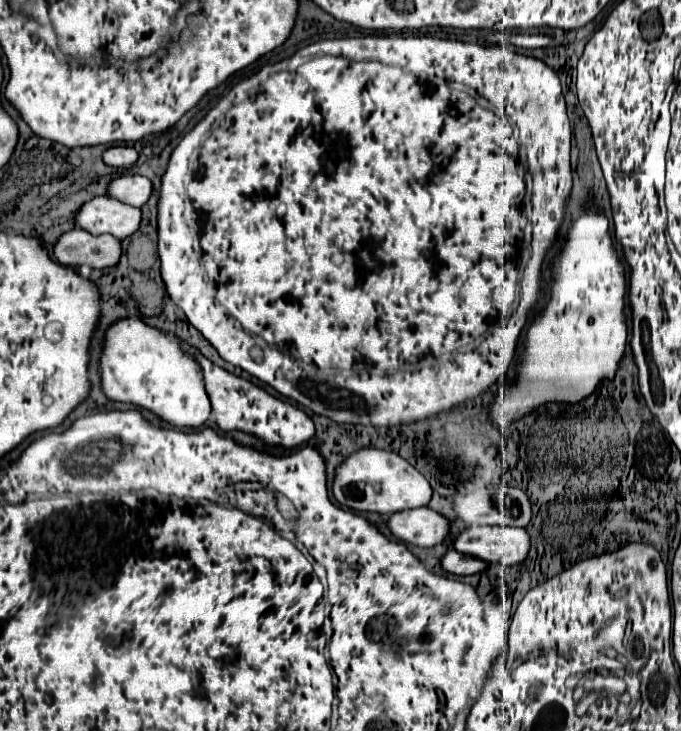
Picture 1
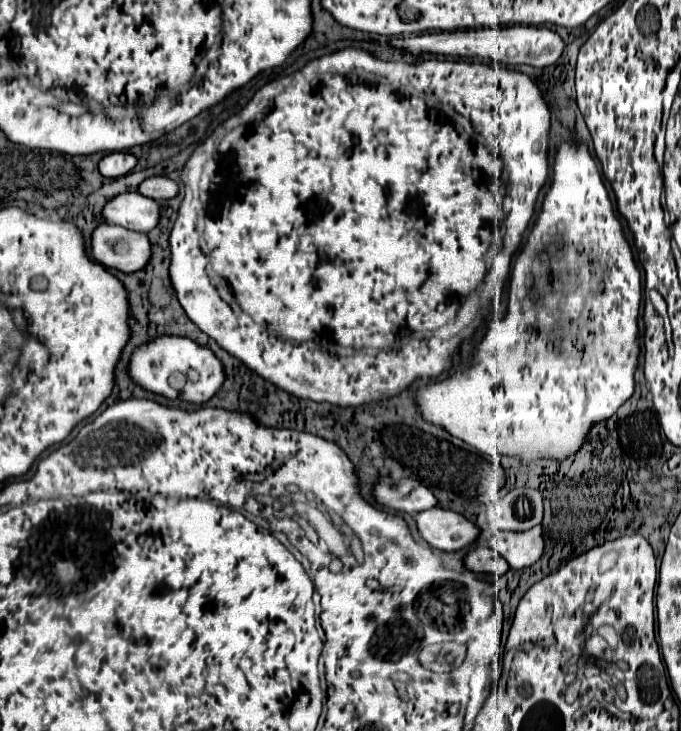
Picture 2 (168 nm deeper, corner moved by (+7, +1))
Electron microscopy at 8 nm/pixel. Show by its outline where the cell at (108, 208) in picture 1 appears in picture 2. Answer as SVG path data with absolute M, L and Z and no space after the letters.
M142 193L116 195L104 207L104 221L110 225L122 225L132 231L152 231L160 221L162 205L156 199Z

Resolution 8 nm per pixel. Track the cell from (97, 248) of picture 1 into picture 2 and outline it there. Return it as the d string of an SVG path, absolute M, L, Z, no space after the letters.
M100 225L92 235L92 257L124 273L140 271L152 257L152 243L146 233L114 225Z

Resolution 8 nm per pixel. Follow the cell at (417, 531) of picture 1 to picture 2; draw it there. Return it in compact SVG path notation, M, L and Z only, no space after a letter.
M440 507L418 513L416 523L424 541L440 551L460 551L480 537L480 529L472 521Z

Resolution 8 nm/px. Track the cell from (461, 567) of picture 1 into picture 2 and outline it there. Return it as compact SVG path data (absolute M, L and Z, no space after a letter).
M476 547L466 557L466 567L476 573L496 573L504 575L510 567L508 563L490 547Z

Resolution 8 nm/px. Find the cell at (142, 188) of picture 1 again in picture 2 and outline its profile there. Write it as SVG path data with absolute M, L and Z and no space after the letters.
M150 177L144 183L140 183L140 187L138 187L138 193L148 195L148 197L158 199L158 201L172 199L178 195L178 191L180 191L178 183L168 179L168 177Z

